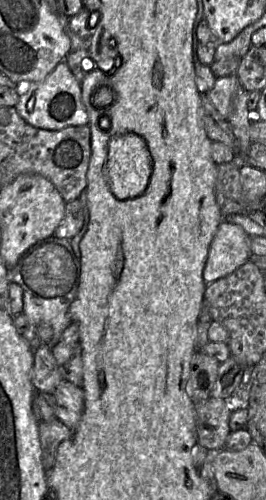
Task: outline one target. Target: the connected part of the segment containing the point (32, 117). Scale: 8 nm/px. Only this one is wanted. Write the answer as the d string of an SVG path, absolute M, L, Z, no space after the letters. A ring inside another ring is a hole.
M65 60L59 62L43 80L29 82L25 88L17 85L16 90L20 95L16 111L22 119L36 128L56 131L69 126L88 125L89 117L81 100L81 83Z

